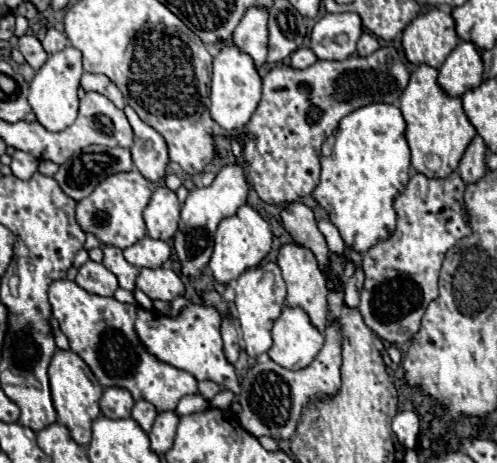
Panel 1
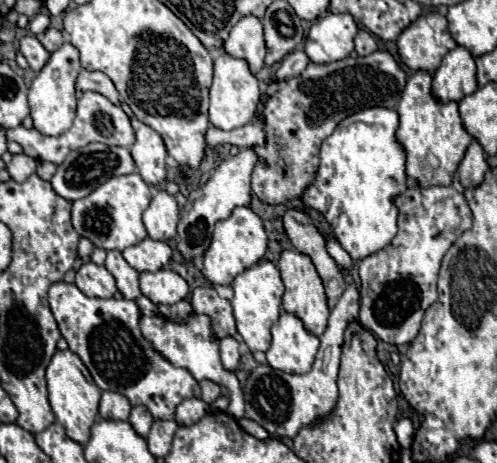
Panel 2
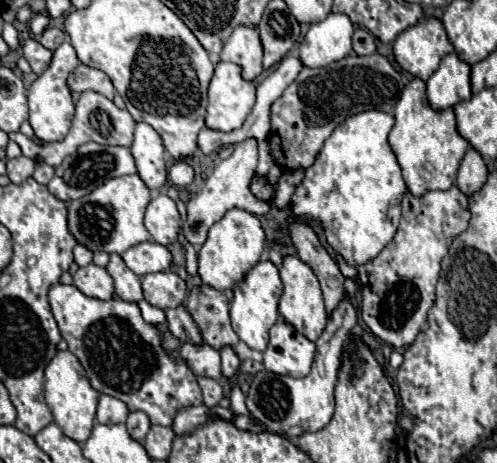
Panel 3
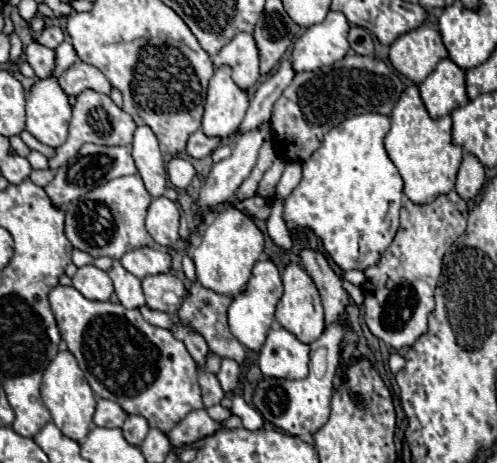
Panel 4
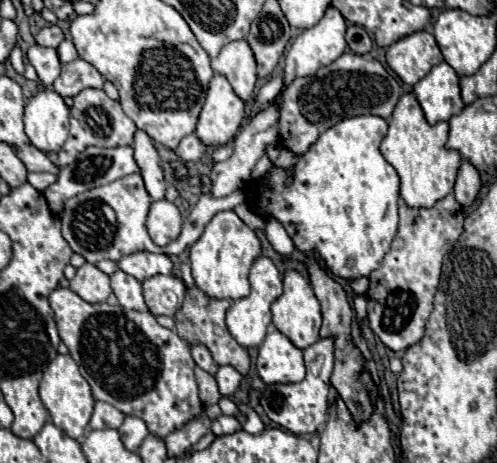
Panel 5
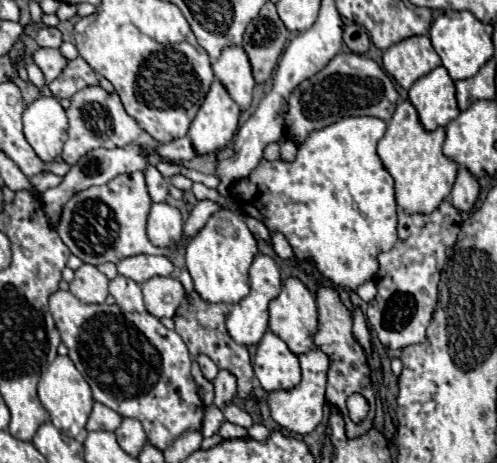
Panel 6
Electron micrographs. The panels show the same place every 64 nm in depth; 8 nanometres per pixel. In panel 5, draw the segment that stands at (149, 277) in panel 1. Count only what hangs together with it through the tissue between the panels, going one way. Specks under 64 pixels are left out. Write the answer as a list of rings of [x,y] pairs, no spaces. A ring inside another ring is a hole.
[[[152,276],[142,282],[144,300],[154,316],[174,316],[186,296],[186,286],[176,276]]]

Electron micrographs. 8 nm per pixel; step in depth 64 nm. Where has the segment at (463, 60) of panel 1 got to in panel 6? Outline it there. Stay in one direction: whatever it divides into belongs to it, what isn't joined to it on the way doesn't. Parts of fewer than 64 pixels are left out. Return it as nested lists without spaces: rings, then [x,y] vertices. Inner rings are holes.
[[[444,66],[416,80],[408,90],[408,100],[416,108],[420,124],[428,132],[446,126],[448,120],[454,120],[460,114],[454,96],[454,82]]]

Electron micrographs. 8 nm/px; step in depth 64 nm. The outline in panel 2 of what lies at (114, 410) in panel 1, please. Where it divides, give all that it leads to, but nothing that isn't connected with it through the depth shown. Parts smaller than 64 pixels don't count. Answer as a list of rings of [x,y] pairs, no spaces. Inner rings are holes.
[[[102,392],[100,400],[100,418],[104,420],[128,420],[130,402],[116,392]]]

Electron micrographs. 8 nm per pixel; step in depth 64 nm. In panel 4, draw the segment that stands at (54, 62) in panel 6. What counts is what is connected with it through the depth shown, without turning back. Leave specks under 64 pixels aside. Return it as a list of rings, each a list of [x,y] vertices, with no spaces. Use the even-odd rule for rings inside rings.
[[[32,42],[30,46],[26,46],[24,52],[26,52],[26,58],[28,58],[28,64],[34,68],[38,78],[54,76],[54,66],[56,66],[54,50],[44,48],[38,42]]]

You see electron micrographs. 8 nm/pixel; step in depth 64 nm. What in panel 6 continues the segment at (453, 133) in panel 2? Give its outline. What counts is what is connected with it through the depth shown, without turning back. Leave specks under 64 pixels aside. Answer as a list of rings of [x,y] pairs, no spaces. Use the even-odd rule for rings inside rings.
[[[408,100],[396,106],[396,112],[388,124],[386,134],[378,140],[378,156],[384,168],[394,178],[396,204],[404,212],[408,214],[434,212],[438,204],[450,196],[458,166],[442,154],[444,138],[446,138],[444,128],[436,128],[434,132],[426,132],[422,128],[418,114]]]

